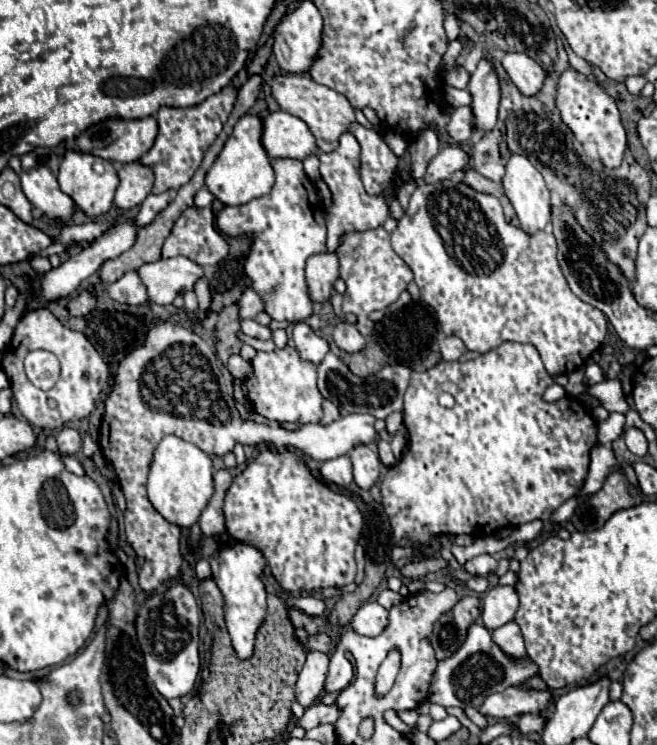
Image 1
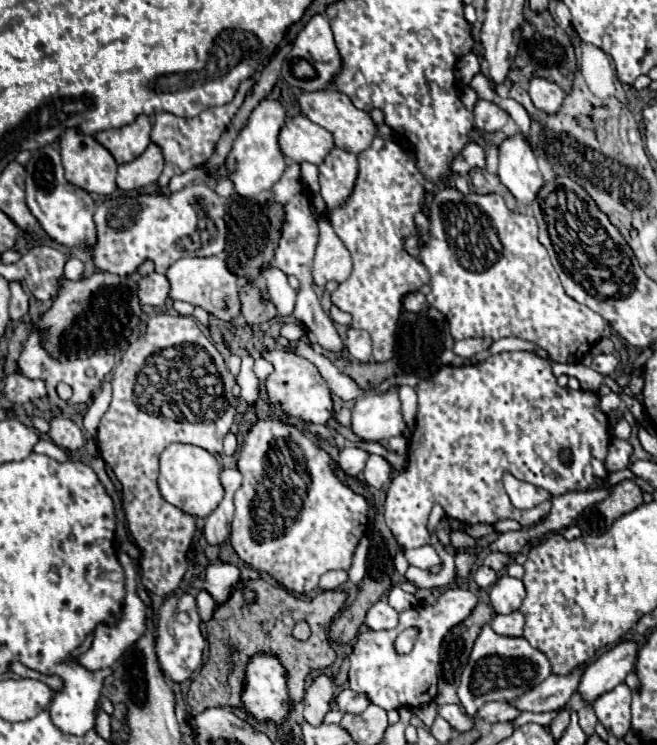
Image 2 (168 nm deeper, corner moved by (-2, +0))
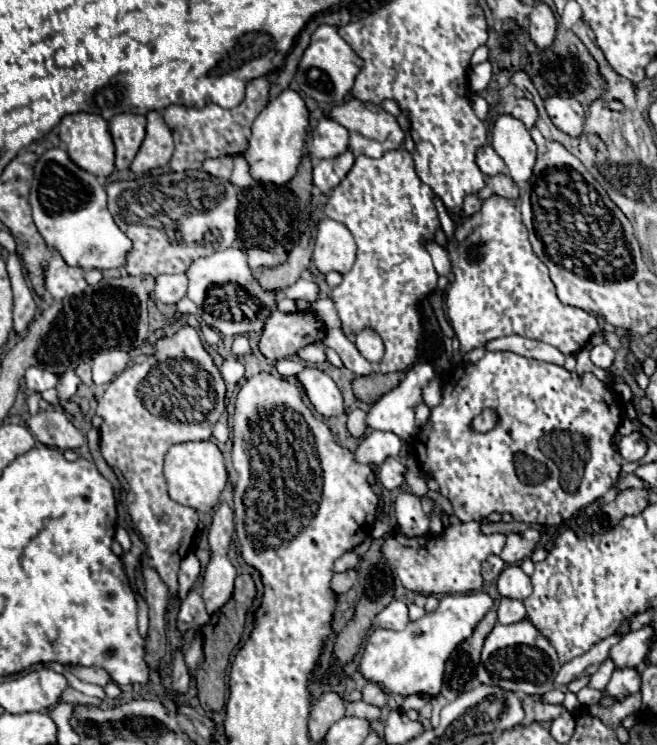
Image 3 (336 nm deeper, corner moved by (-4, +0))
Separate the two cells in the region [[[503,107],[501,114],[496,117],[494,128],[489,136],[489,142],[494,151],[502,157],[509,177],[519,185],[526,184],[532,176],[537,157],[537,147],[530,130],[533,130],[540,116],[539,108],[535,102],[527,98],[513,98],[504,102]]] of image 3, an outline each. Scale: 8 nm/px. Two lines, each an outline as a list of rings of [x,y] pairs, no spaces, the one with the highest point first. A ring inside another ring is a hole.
[[[513,98],[503,103],[503,111],[509,115],[514,115],[524,122],[528,130],[533,130],[536,121],[540,116],[539,108],[535,102],[527,98]]]
[[[504,111],[496,117],[489,142],[502,157],[509,177],[519,185],[526,184],[532,176],[537,147],[524,122]]]

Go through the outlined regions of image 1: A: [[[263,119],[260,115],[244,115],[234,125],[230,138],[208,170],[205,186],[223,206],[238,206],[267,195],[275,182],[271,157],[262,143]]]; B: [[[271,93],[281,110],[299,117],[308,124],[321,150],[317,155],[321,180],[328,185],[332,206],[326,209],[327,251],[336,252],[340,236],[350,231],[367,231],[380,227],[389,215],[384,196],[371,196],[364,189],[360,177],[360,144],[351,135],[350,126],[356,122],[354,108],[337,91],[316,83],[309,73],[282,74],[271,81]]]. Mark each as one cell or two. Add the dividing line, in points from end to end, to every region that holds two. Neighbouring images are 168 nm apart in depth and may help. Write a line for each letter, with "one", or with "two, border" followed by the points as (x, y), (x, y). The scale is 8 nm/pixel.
A: one
B: two, border (349, 132), (346, 132), (339, 138), (337, 146), (331, 151), (321, 152)

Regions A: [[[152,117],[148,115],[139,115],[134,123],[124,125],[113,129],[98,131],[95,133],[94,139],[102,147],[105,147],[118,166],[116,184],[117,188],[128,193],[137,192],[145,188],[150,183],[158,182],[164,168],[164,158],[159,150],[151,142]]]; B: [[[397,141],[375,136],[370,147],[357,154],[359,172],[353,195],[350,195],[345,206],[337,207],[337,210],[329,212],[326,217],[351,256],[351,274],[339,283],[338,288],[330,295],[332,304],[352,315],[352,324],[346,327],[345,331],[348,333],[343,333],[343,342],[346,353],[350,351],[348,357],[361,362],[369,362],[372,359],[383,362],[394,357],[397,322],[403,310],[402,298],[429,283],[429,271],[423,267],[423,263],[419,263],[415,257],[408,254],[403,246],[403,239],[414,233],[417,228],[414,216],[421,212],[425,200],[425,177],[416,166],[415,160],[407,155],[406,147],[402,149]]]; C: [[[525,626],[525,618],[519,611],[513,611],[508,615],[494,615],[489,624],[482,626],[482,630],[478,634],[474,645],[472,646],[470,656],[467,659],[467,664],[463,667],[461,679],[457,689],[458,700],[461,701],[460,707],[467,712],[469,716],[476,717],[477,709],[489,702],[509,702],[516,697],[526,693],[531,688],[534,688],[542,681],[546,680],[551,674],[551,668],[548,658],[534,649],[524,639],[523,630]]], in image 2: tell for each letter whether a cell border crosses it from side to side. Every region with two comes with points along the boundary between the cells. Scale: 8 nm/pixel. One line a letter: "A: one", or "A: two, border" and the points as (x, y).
A: two, border (150, 141), (149, 145), (140, 154), (119, 166)
B: two, border (350, 326), (362, 329), (369, 335), (372, 343), (372, 358)
C: two, border (489, 624), (499, 634), (510, 637), (522, 636)

